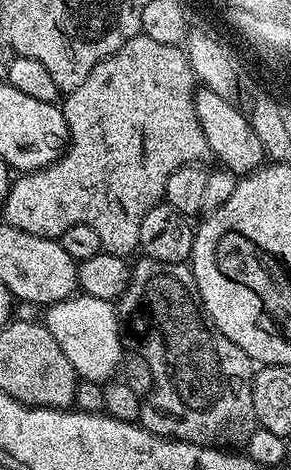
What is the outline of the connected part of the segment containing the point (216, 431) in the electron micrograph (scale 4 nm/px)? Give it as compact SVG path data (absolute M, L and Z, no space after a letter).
M148 256L141 260L133 262L129 283L118 305L123 316L131 315L135 331L142 334L141 348L152 369L151 393L144 398L140 414L142 428L158 437L173 437L203 447L234 451L246 446L254 430L259 428L256 407L252 407L255 362L207 317L189 264L168 263Z

